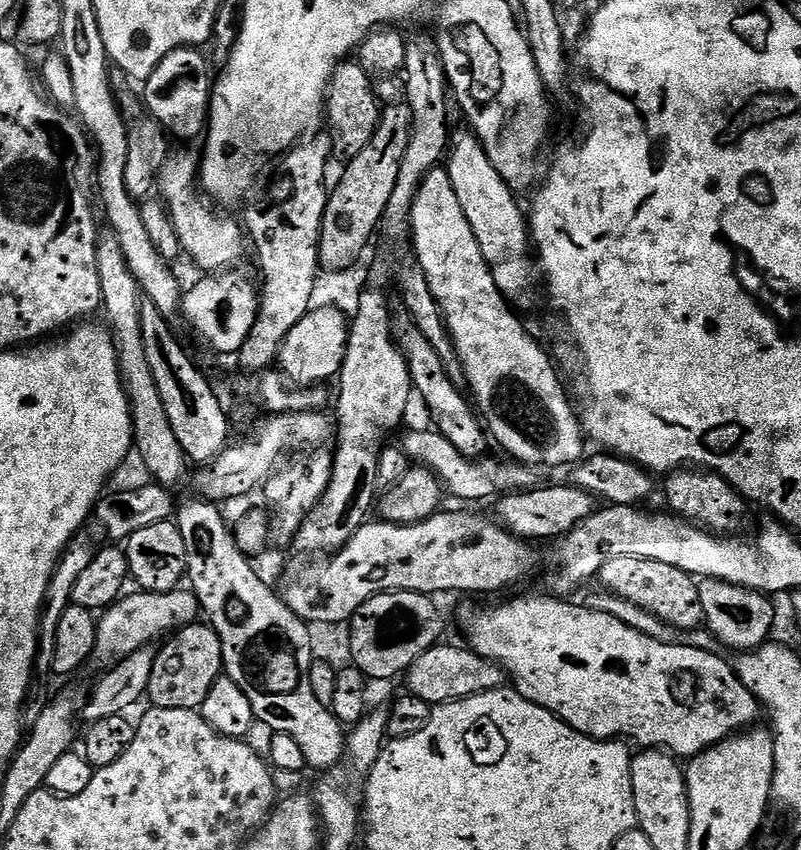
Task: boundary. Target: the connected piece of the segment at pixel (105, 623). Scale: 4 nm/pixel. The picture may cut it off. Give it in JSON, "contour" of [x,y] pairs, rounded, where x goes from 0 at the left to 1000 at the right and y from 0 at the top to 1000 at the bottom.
{"contour":[[[170,694],[166,701],[160,700],[151,700],[144,711],[129,716],[124,726],[117,772],[119,775],[125,775],[130,784],[139,784],[165,766],[181,761],[186,756],[184,753],[192,752],[202,744],[210,746],[228,739],[231,734],[241,733],[252,720],[250,705],[238,694],[217,696]]]}

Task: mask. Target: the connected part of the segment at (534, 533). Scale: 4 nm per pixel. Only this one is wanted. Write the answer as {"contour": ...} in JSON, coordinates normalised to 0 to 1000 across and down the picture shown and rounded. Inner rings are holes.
{"contour":[[[680,571],[647,580],[633,580],[622,589],[620,611],[650,634],[697,632],[710,626],[718,616],[730,612],[743,601],[744,591],[735,579],[710,571]]]}

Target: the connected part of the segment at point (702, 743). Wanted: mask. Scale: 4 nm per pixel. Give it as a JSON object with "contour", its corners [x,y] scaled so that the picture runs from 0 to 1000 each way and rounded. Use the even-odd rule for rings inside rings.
{"contour":[[[694,699],[684,701],[644,701],[640,706],[629,706],[615,715],[603,715],[594,711],[591,715],[579,715],[574,720],[574,739],[579,742],[583,761],[594,767],[602,774],[614,776],[629,787],[638,808],[652,821],[687,835],[698,847],[705,847],[713,856],[727,864],[739,866],[743,871],[768,872],[778,868],[780,872],[795,871],[799,878],[809,882],[829,881],[845,892],[863,892],[908,871],[910,866],[918,866],[925,859],[945,851],[944,841],[951,838],[951,829],[918,795],[913,780],[879,762],[863,762],[859,758],[833,758],[829,753],[818,753],[804,744],[798,744],[789,734],[763,725],[759,720],[748,720],[744,715],[728,715],[724,711],[713,711],[713,705],[700,704]]]}

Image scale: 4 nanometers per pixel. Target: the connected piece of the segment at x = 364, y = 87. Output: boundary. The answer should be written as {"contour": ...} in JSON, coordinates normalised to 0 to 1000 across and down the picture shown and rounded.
{"contour":[[[436,68],[417,82],[404,114],[404,132],[409,136],[408,159],[412,161],[412,174],[428,186],[446,184],[462,167],[467,153],[474,147],[476,119],[467,102],[466,91],[443,69]]]}

